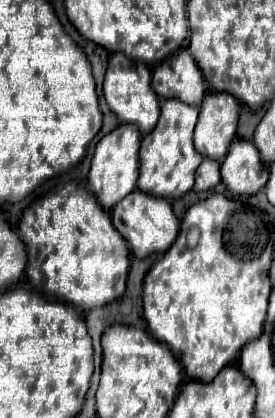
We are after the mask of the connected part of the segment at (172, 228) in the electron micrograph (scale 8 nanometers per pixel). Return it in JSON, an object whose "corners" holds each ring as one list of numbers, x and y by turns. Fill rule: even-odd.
{"corners":[[133,190,117,206,113,206,111,220,113,220,113,226,127,240,131,252,137,258,145,258,153,252,165,252,179,234,179,220,173,214,173,208,169,204,169,200,161,198,161,196,145,194,141,190]]}

